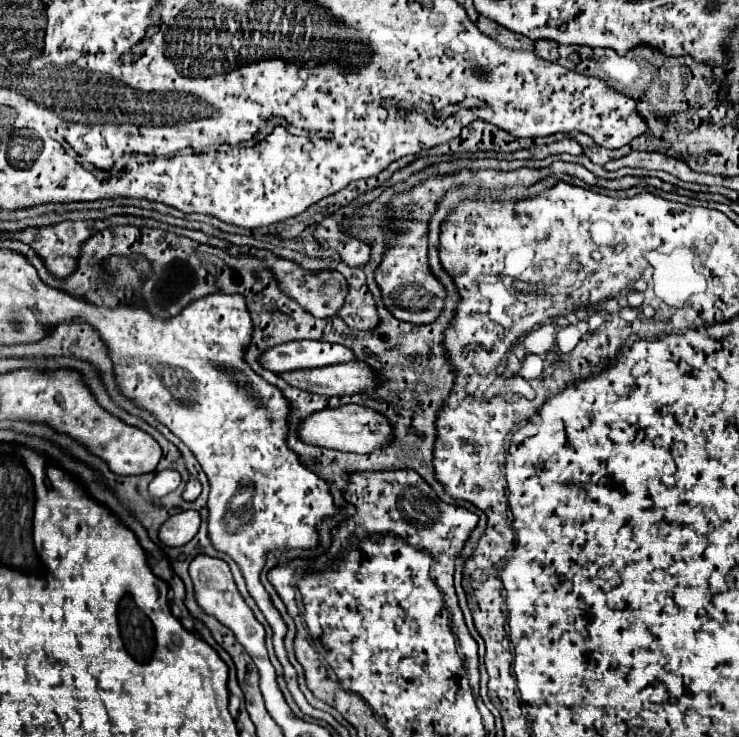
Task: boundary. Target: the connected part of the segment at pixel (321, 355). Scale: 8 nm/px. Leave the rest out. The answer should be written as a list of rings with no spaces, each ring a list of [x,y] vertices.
[[[295,340],[295,342],[279,344],[267,348],[259,356],[259,364],[265,370],[277,374],[289,370],[301,370],[301,368],[319,368],[339,362],[351,362],[351,360],[355,360],[355,356],[351,356],[349,348],[321,340]]]

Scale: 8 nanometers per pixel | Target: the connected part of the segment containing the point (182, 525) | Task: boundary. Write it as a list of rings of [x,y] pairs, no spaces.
[[[185,510],[185,512],[173,514],[159,528],[159,540],[171,548],[185,546],[197,534],[199,522],[201,522],[199,512],[195,512],[195,510]]]

